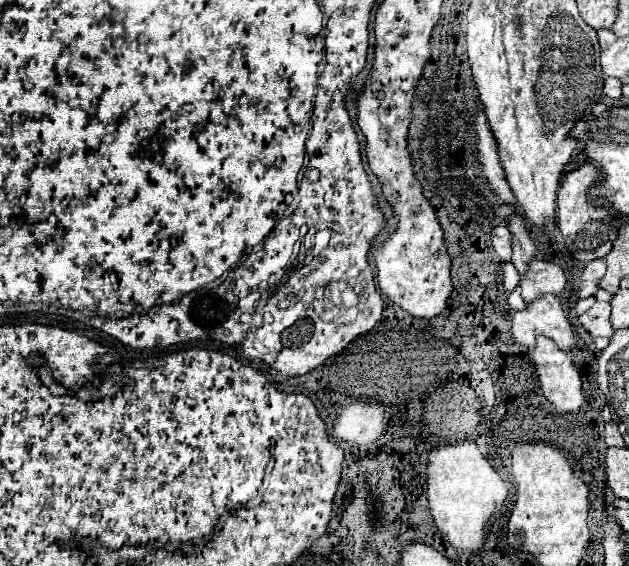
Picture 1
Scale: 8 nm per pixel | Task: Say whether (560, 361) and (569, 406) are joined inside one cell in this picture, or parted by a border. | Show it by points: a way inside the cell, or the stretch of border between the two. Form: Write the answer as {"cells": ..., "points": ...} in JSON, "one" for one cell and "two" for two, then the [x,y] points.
{"cells":"one","points":[[565,358]]}

